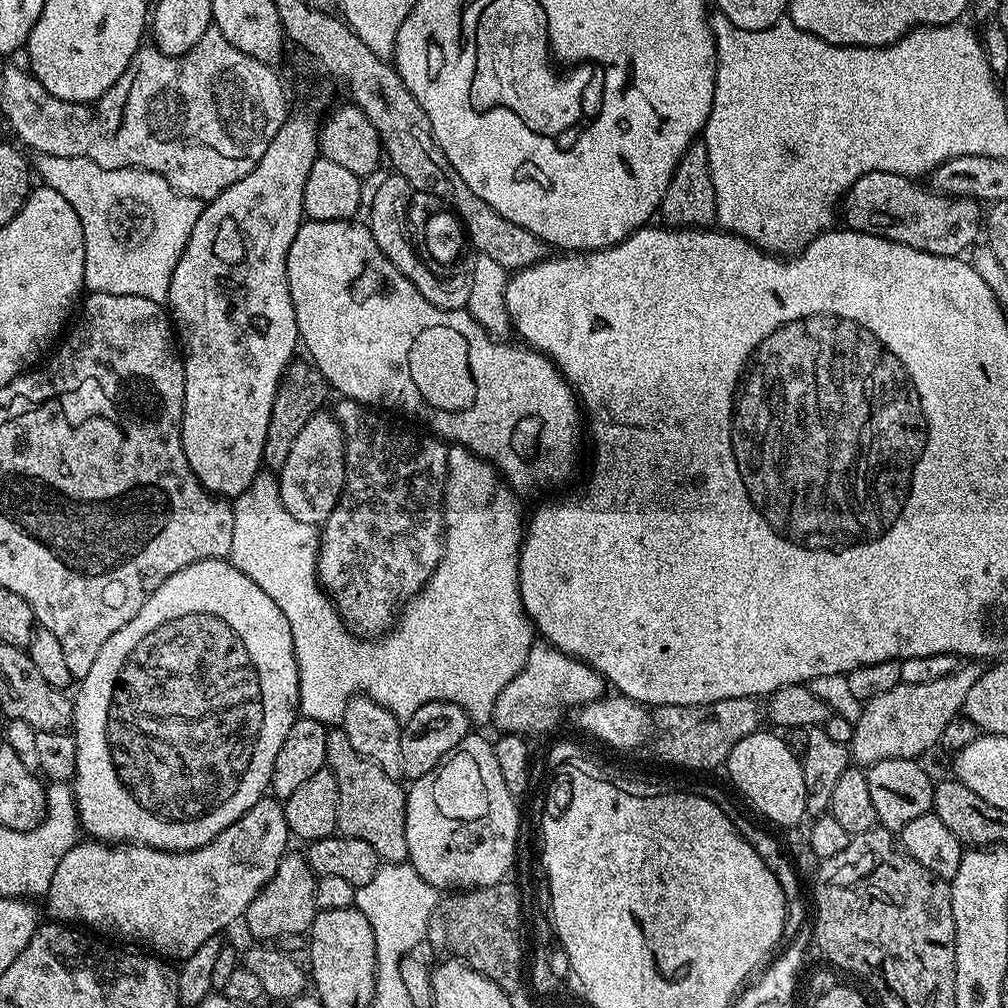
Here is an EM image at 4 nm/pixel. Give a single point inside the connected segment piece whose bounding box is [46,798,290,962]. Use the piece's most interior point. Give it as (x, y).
(169, 902)

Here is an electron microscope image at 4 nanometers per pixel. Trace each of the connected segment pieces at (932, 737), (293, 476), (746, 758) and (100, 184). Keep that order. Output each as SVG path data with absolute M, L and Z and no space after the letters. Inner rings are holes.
M961 663L946 678L938 678L938 682L900 683L894 690L886 690L886 694L867 700L858 722L852 726L851 759L857 765L867 766L890 758L916 760L923 752L935 749L942 738L942 730L963 713L966 694L970 694L974 682L978 682L982 668L976 664L979 663Z
M331 411L315 412L302 426L294 447L286 458L286 466L278 470L280 481L280 497L282 506L298 518L298 522L323 525L328 516L336 508L338 498L344 489L344 432Z
M758 730L738 742L726 761L732 784L765 816L776 824L796 824L805 819L806 778L802 778L800 756L790 750L787 739L775 731Z
M37 155L34 160L34 168L40 171L40 176L47 187L58 190L58 194L62 194L62 198L66 198L66 202L70 202L70 206L74 206L74 210L78 214L78 222L82 222L82 234L86 242L86 266L84 267L84 287L89 293L101 292L102 294L122 294L123 296L137 296L138 298L150 298L150 302L163 305L168 298L168 287L170 286L170 278L174 274L174 266L178 266L178 258L182 258L182 250L186 246L186 242L190 238L190 234L194 230L194 222L198 222L201 201L195 200L193 196L183 196L175 188L170 186L170 182L166 182L166 178L162 178L153 172L147 172L145 168L103 168L94 162L90 162L86 158L62 158L61 156L44 156Z

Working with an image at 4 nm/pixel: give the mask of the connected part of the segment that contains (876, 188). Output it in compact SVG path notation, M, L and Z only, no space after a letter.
M871 172L862 174L854 186L850 186L842 197L842 224L845 229L871 236L881 236L899 244L922 250L926 254L960 256L977 243L976 235L982 232L982 208L975 200L966 196L942 196L931 187L915 184L915 179L893 172Z

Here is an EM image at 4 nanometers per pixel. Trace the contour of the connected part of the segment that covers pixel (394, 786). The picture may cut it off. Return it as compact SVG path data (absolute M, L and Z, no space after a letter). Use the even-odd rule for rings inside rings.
M332 726L326 734L326 766L334 774L334 782L338 782L338 822L337 829L350 838L362 838L362 842L370 842L381 861L389 864L403 864L407 861L406 850L406 792L400 789L400 780L386 774L374 762L362 758L354 746L350 746L350 738L346 738L343 727Z

